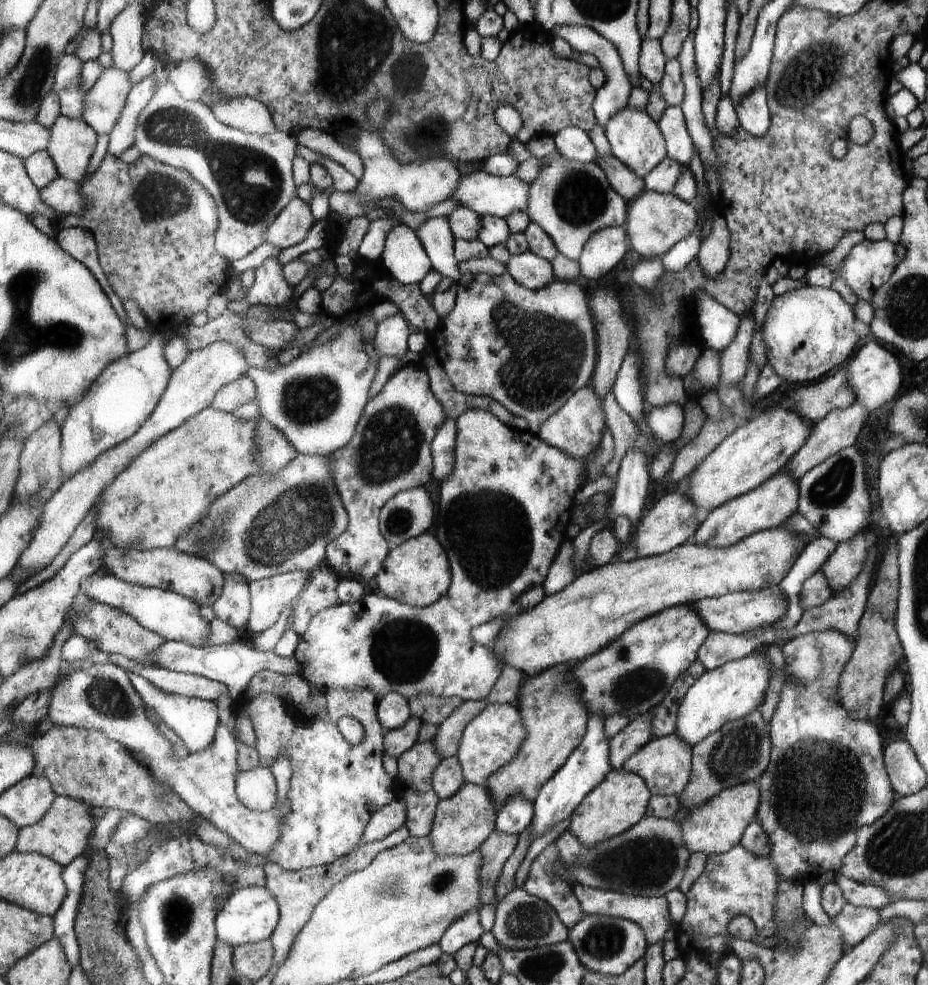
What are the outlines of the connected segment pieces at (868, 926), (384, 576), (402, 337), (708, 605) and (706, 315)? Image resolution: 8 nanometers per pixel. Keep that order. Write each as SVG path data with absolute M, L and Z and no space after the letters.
M846 904L841 912L834 917L832 924L842 931L845 942L845 950L850 950L872 934L882 922L878 911L872 908L860 908Z
M430 531L392 548L376 578L377 592L412 607L433 605L449 593L451 585L452 568L449 558L445 548Z
M399 313L378 322L372 344L380 356L402 357L409 350L407 339L411 332L406 320Z
M776 585L754 590L754 592L734 592L725 596L706 598L691 605L697 608L698 614L705 620L710 631L744 635L751 631L773 627L774 622L778 622L786 614L788 596L780 589Z
M706 294L698 296L700 334L707 347L721 353L736 337L742 317L736 316L722 304L708 306Z

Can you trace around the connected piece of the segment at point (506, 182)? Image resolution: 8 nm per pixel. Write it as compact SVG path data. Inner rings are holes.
M470 172L466 176L460 175L460 182L456 186L456 190L452 192L452 196L456 198L458 204L465 208L474 210L479 216L496 216L506 220L508 214L512 212L528 212L528 196L530 194L530 184L516 178L516 176L495 176L485 172Z

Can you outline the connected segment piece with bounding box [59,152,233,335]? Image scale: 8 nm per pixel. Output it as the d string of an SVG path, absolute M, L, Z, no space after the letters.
M112 152L106 156L106 161L102 167L82 184L81 193L86 196L86 208L81 214L70 214L60 218L60 227L81 227L95 234L99 245L99 254L104 266L104 270L112 287L124 302L138 302L144 314L149 319L153 328L162 333L179 334L183 327L190 326L192 318L200 312L207 312L212 302L214 294L225 293L230 288L233 279L233 263L226 256L222 256L217 250L217 233L221 229L221 211L218 209L218 202L210 193L208 188L204 188L186 168L177 168L161 161L156 161L151 157L140 158L134 164L124 162L120 157L114 156Z

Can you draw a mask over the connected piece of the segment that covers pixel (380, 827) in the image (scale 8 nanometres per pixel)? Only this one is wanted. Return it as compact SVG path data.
M394 798L386 806L370 818L363 833L363 839L366 842L384 840L388 834L395 832L398 828L405 825L406 822L406 804L400 798Z

